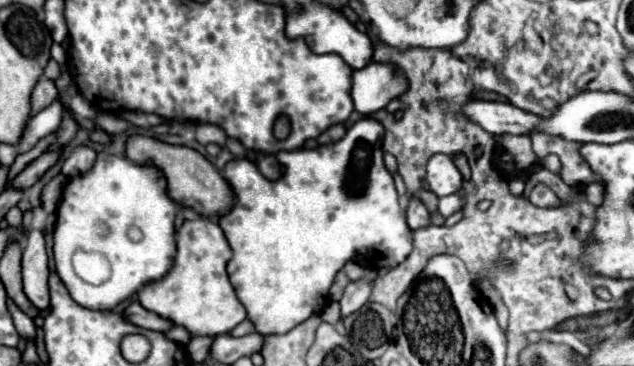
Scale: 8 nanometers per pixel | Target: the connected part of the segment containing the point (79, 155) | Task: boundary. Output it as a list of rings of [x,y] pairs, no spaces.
[[[86,144],[76,146],[70,152],[70,156],[64,160],[62,174],[64,176],[76,176],[80,172],[86,172],[94,164],[94,160],[96,160],[96,152],[90,146],[86,146]]]

